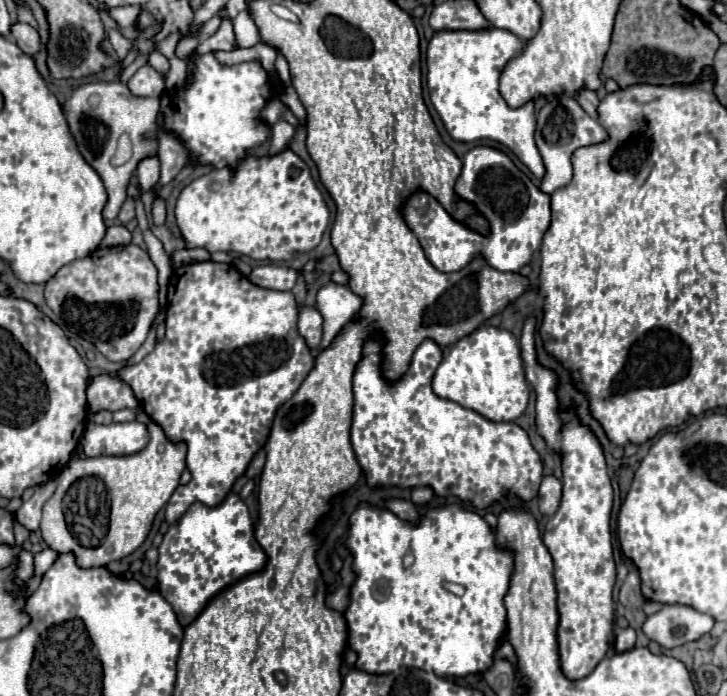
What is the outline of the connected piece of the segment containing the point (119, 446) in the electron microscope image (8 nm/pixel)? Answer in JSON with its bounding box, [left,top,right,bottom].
[82,422,150,456]

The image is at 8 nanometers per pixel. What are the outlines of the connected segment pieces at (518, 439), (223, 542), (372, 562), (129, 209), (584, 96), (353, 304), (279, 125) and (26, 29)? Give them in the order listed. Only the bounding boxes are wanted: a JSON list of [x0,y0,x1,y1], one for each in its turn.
[[352,340,542,510],[158,494,266,626],[344,504,512,676],[118,198,136,224],[578,90,600,118],[316,282,362,346],[270,120,294,154],[10,22,40,54]]

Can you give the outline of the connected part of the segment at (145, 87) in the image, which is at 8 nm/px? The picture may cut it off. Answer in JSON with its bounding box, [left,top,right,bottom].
[128,66,160,96]

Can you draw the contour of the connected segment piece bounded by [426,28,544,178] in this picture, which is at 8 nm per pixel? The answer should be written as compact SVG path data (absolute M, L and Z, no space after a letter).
M482 28L482 30L440 30L432 36L426 52L428 90L430 100L444 120L446 130L458 142L474 142L480 138L496 140L508 146L534 176L544 176L544 164L534 144L534 104L510 108L498 92L500 72L510 58L520 54L524 42L508 30Z

